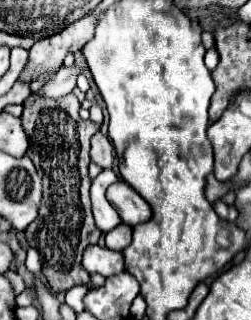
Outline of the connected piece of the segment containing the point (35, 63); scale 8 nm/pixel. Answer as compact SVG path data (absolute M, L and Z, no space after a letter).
M83 16L81 20L69 24L59 34L47 36L37 40L29 50L27 66L21 72L21 80L33 82L35 78L57 70L63 64L63 56L67 52L81 50L95 34L95 18L97 16Z

